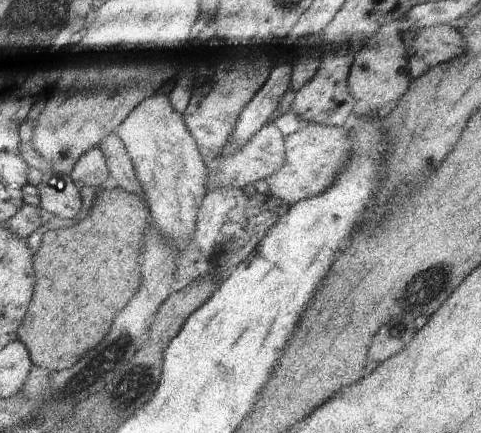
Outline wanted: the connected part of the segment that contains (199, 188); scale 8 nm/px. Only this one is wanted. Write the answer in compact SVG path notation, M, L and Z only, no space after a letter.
M155 95L148 97L146 100L143 100L141 104L138 105L137 108L131 112L131 115L123 122L123 125L120 125L120 128L117 130L118 137L124 142L124 145L128 151L128 155L133 163L133 167L137 175L139 175L139 181L143 183L143 189L145 189L145 193L147 193L147 197L149 197L149 207L151 207L151 215L153 215L153 219L157 221L157 225L161 227L161 231L163 233L167 233L167 237L171 237L171 239L181 239L181 237L187 237L187 235L193 235L195 233L195 225L197 225L197 213L199 213L199 209L201 209L201 205L203 205L203 199L205 199L205 195L210 190L210 184L207 182L209 179L209 171L207 171L207 165L204 157L202 156L202 152L198 149L198 143L193 134L189 131L187 127L184 114L180 114L170 102L169 95Z

